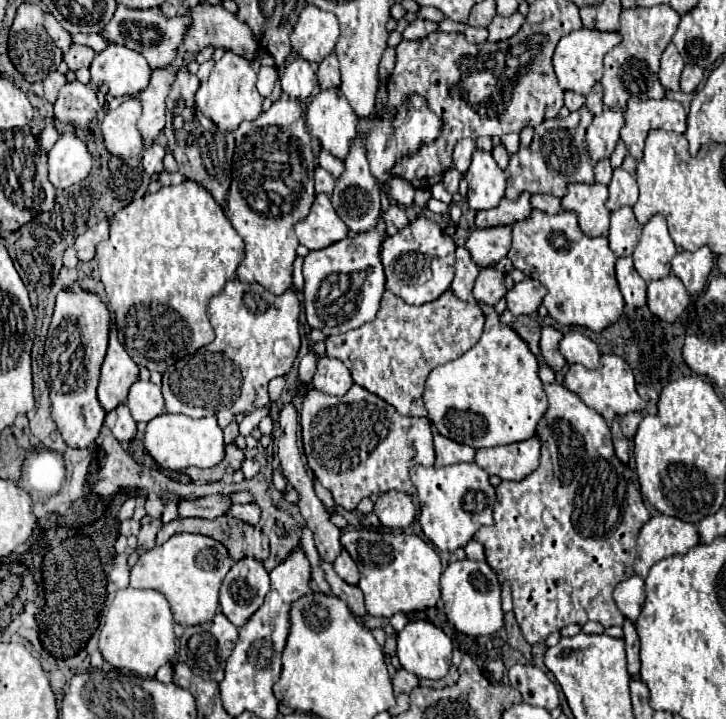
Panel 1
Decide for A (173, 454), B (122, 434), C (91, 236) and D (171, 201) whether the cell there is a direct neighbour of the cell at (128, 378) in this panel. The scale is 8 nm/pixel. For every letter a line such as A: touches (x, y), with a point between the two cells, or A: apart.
A: apart
B: touches (115, 407)
C: apart
D: touches (131, 357)

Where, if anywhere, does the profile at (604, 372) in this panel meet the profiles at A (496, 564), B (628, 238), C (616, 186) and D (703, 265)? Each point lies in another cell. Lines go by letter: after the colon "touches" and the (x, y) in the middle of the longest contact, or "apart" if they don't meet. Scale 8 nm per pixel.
A: touches (585, 403)
B: apart
C: apart
D: apart

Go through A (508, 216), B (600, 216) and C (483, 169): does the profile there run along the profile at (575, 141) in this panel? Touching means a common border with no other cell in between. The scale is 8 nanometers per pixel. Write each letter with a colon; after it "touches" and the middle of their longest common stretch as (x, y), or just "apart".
A: touches (518, 195)
B: touches (575, 182)
C: touches (505, 184)

